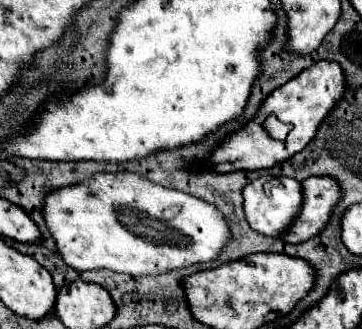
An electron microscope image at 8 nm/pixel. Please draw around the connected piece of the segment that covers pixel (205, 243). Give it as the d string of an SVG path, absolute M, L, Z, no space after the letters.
M100 172L90 178L84 178L78 184L50 190L44 196L42 216L56 242L60 258L76 270L108 268L116 272L126 272L130 276L162 274L166 270L218 258L220 250L230 238L228 224L212 204L198 200L190 194L164 188L134 172Z

